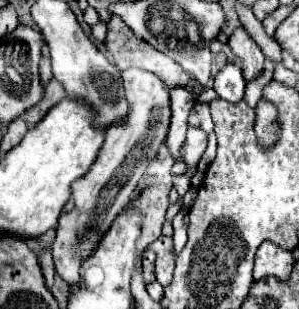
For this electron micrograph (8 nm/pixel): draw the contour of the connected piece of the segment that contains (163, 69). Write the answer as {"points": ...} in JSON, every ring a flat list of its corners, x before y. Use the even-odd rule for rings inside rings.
{"points":[[113,16,107,22,107,36,103,44,119,70,137,66,155,72,161,76,161,80,165,80,167,88,189,84,189,74,177,62,169,60,169,56,157,52,153,46,137,38,119,16]]}

